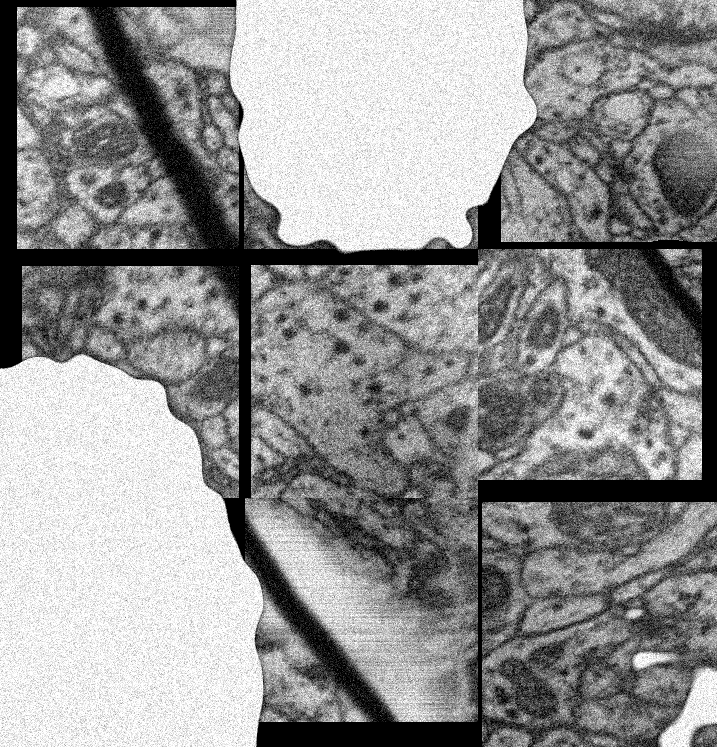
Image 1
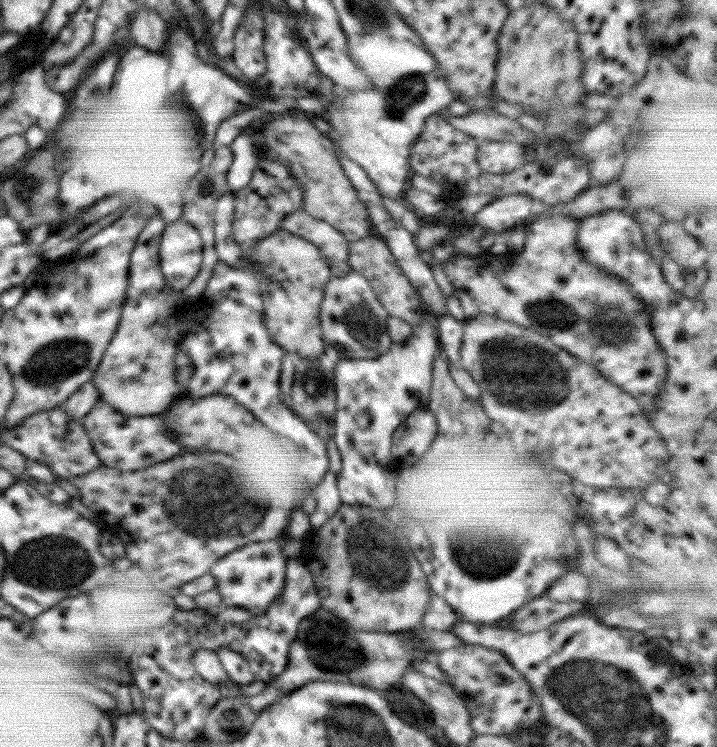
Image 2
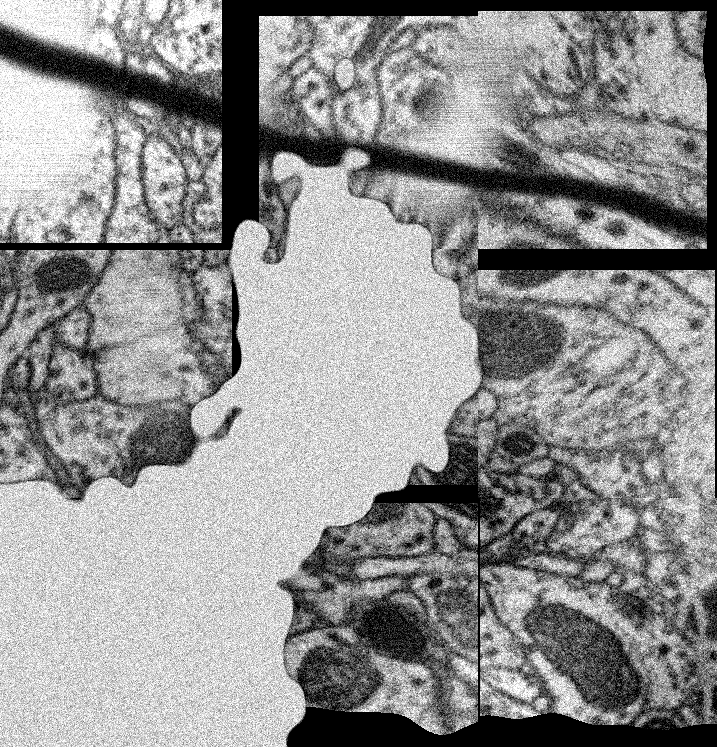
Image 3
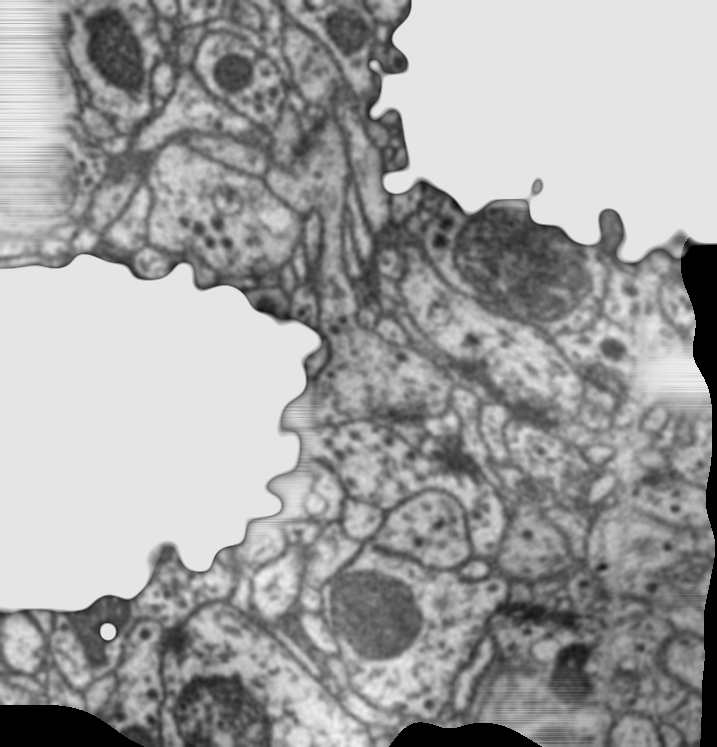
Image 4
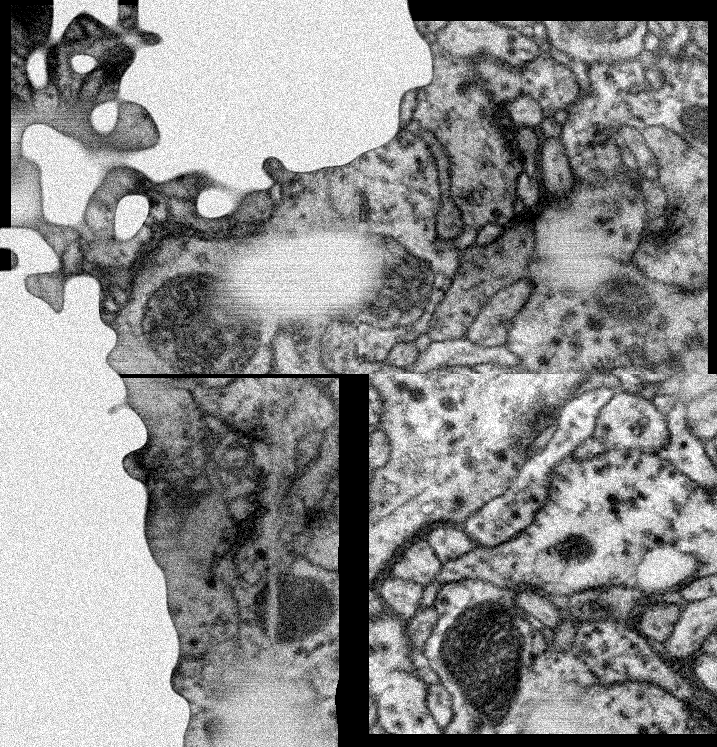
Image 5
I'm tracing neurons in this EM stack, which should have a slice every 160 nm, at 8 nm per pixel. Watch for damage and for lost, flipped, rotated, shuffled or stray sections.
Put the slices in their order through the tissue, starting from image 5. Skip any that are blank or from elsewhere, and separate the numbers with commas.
5, 4, 1, 2, 3

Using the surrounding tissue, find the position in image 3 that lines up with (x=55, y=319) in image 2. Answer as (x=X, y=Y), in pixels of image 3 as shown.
(x=59, y=219)

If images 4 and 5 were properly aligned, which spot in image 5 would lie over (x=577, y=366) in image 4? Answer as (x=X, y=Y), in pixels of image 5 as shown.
(x=221, y=421)

